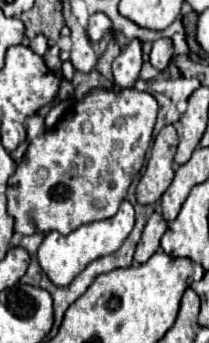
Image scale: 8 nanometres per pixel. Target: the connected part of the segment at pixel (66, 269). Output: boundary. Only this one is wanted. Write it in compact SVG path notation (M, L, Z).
M124 200L120 204L120 210L112 218L84 224L78 230L70 232L68 236L62 236L60 232L48 232L44 236L44 242L40 244L38 262L56 286L68 286L90 262L116 252L130 234L132 226L134 226L134 206L128 200Z

